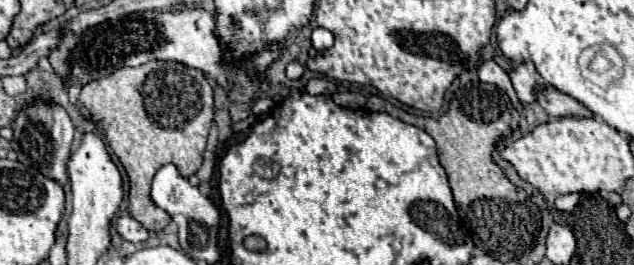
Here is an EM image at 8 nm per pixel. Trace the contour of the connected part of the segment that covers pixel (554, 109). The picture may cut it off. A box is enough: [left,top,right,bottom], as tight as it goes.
[538,86,594,118]

